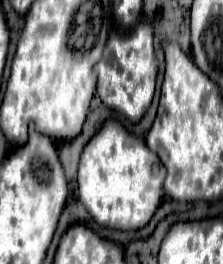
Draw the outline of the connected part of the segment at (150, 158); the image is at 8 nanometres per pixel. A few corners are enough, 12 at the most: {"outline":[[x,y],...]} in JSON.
{"outline":[[110,119],[80,157],[98,225],[138,231],[162,203],[158,155]]}

